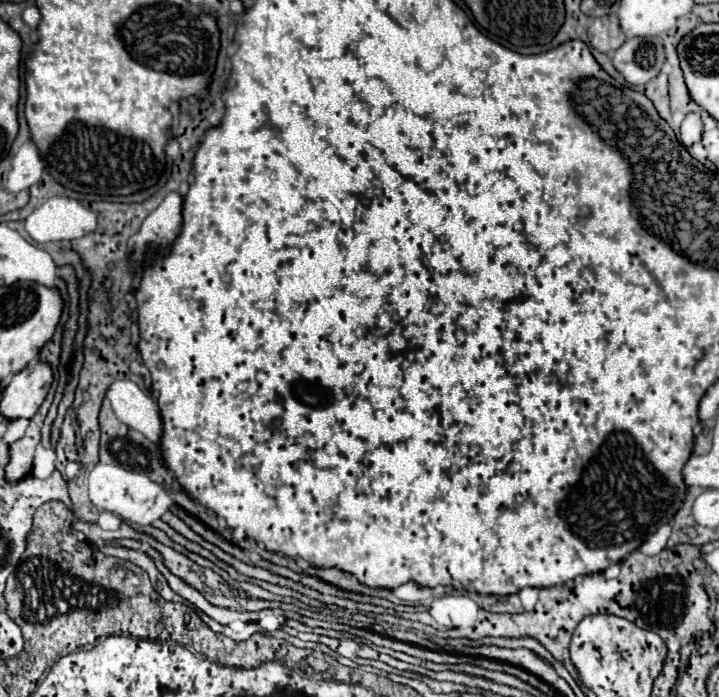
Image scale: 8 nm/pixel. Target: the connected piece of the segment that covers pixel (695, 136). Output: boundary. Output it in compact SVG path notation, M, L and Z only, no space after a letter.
M688 114L680 126L680 142L684 146L692 146L700 142L702 136L702 120L700 114Z

